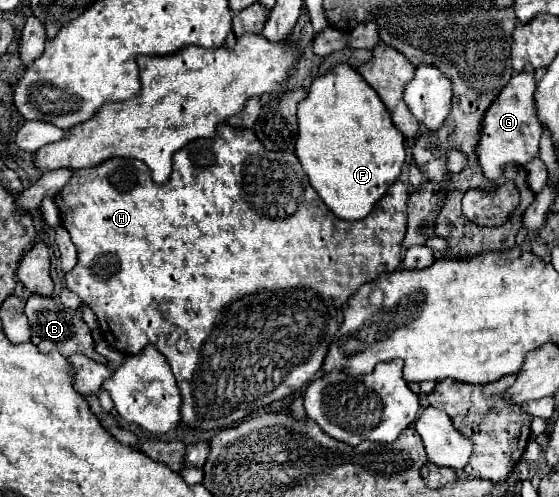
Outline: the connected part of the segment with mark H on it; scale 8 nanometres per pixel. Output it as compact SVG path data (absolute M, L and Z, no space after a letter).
M220 124L214 138L200 138L184 146L174 154L172 174L168 184L158 186L150 180L150 170L140 160L128 158L110 158L98 166L76 170L68 184L56 196L62 226L68 230L76 250L78 250L78 264L66 274L68 290L76 292L80 300L90 306L96 314L100 334L104 342L122 352L122 354L136 354L144 344L154 344L170 362L172 372L176 376L180 394L182 394L182 426L196 428L196 430L220 430L244 420L246 416L256 414L264 406L282 400L296 390L304 388L308 382L320 376L322 364L332 342L334 330L334 308L346 304L350 296L364 284L380 274L388 274L398 270L402 262L402 240L406 234L406 200L408 200L408 186L396 180L376 208L358 222L346 222L334 216L326 204L320 200L316 190L310 186L308 176L304 174L296 154L292 152L268 152L260 140L256 138L254 130L232 128L230 124Z

